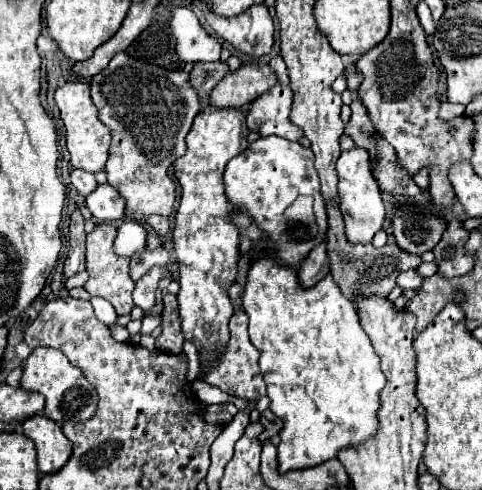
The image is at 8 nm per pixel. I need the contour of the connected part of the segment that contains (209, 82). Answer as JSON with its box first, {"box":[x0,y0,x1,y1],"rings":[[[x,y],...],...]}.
{"box":[189,62,229,106],"rings":[[[197,62],[197,64],[193,64],[193,70],[189,74],[189,84],[191,84],[191,88],[197,90],[201,106],[207,104],[211,90],[217,86],[217,82],[221,82],[225,78],[227,72],[229,72],[229,68],[223,62]]]}

